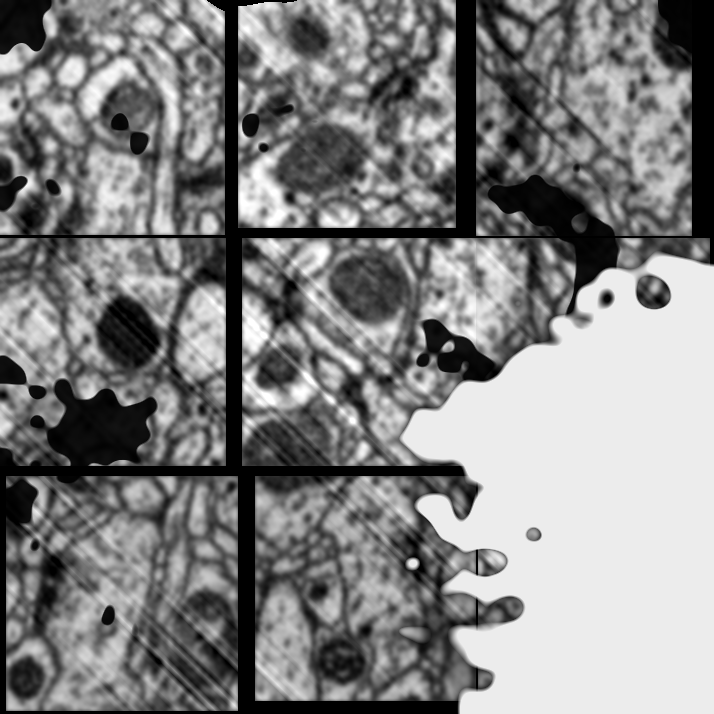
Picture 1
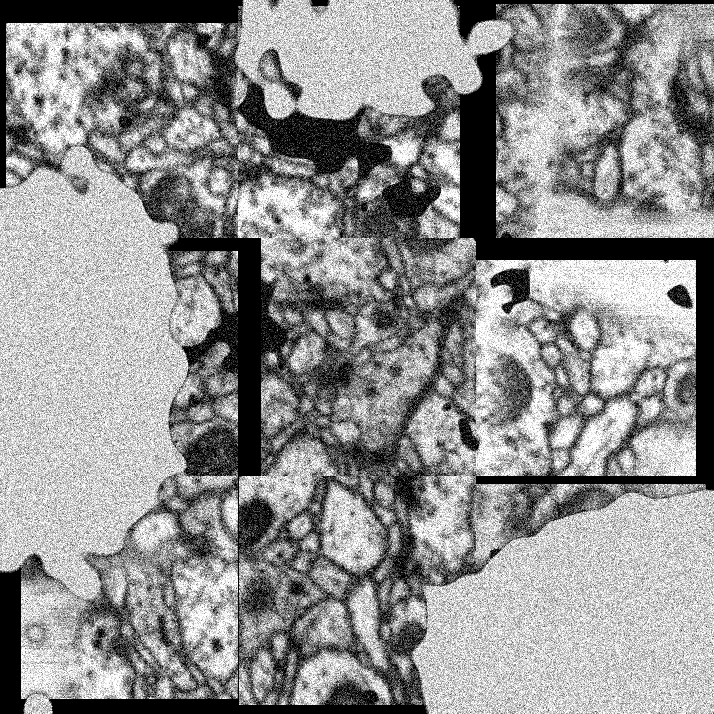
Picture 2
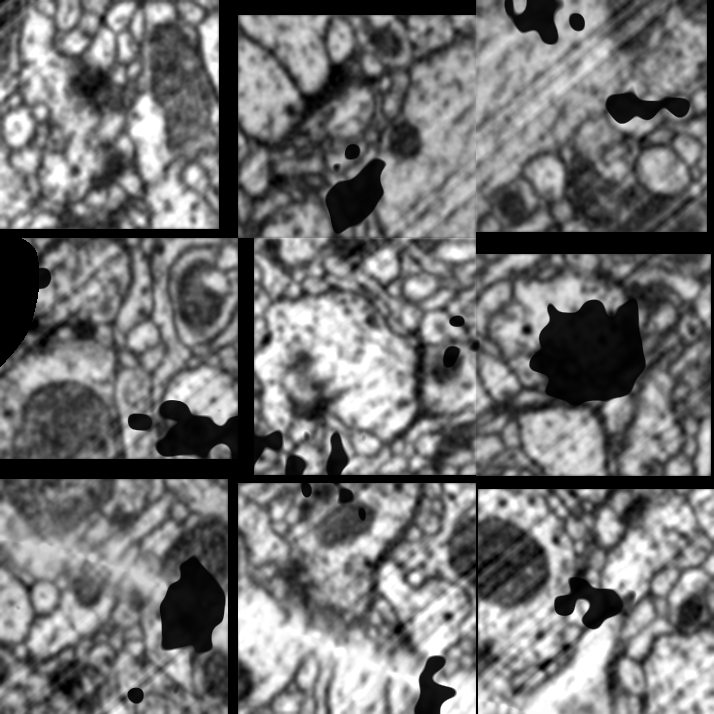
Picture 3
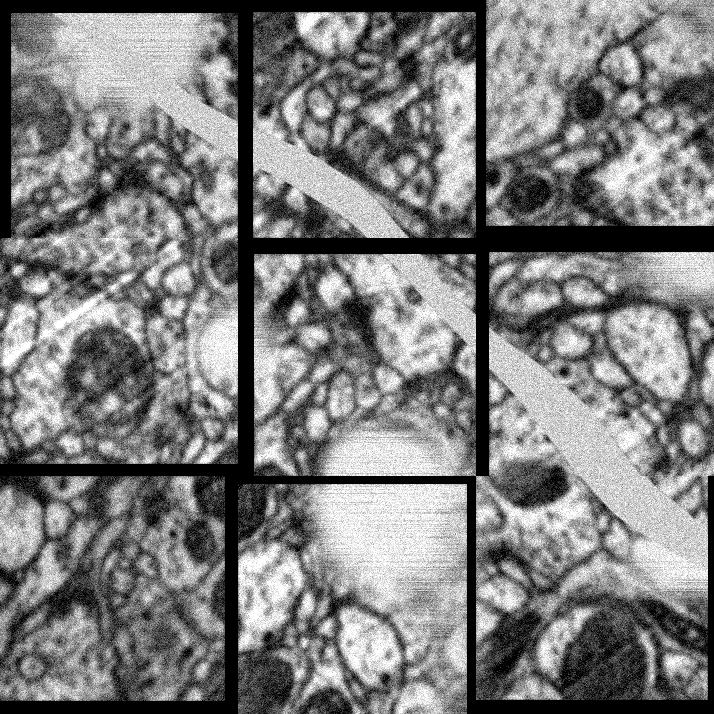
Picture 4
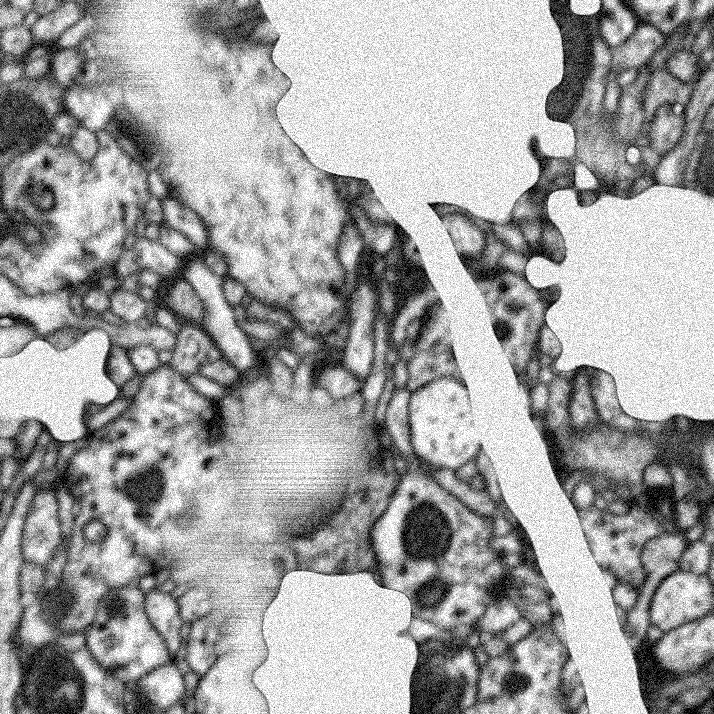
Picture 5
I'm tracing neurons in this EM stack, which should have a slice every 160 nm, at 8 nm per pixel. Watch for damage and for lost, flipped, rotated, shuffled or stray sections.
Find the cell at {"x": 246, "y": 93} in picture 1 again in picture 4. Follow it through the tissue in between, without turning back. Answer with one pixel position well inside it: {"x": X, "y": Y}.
{"x": 623, "y": 63}

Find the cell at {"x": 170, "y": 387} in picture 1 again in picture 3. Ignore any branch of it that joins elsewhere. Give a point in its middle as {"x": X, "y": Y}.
{"x": 609, "y": 528}

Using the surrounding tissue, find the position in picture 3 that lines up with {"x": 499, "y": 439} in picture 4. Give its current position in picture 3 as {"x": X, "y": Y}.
{"x": 456, "y": 501}

